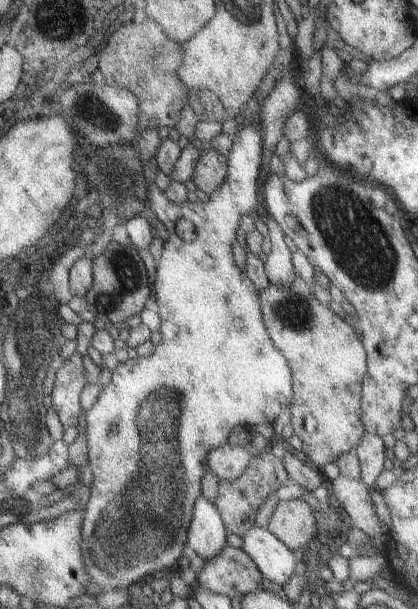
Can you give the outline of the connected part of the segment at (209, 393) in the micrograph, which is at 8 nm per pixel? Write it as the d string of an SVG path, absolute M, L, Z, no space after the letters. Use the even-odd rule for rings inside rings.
M241 121L240 124L240 128L234 132L234 140L231 141L231 146L225 155L227 166L224 181L208 195L206 202L185 201L181 204L171 204L153 183L147 189L149 208L168 233L168 239L164 242L160 257L155 260L156 274L154 284L152 284L160 319L160 326L158 326L161 336L160 342L157 346L154 346L150 356L128 358L111 371L110 382L103 386L103 390L94 404L86 410L86 428L82 430L87 447L87 463L90 465L93 478L89 487L89 498L84 506L85 513L81 523L79 550L83 572L86 574L87 580L100 587L102 591L126 589L137 581L148 581L155 576L155 573L171 567L183 554L191 509L199 496L200 480L207 470L206 467L202 466L202 462L206 461L207 453L226 442L234 426L243 428L248 425L262 424L265 427L278 426L283 420L286 406L290 404L290 370L288 370L288 364L286 364L286 360L281 356L281 353L272 345L264 329L256 288L245 274L238 270L231 256L231 245L236 242L235 233L239 227L240 218L249 213L254 214L256 210L256 184L258 184L256 180L259 179L259 171L262 166L261 153L263 152L261 146L263 131L260 124L255 122L243 124ZM177 220L187 220L192 224L194 227L194 238L192 240L182 240L176 234L175 224Z

